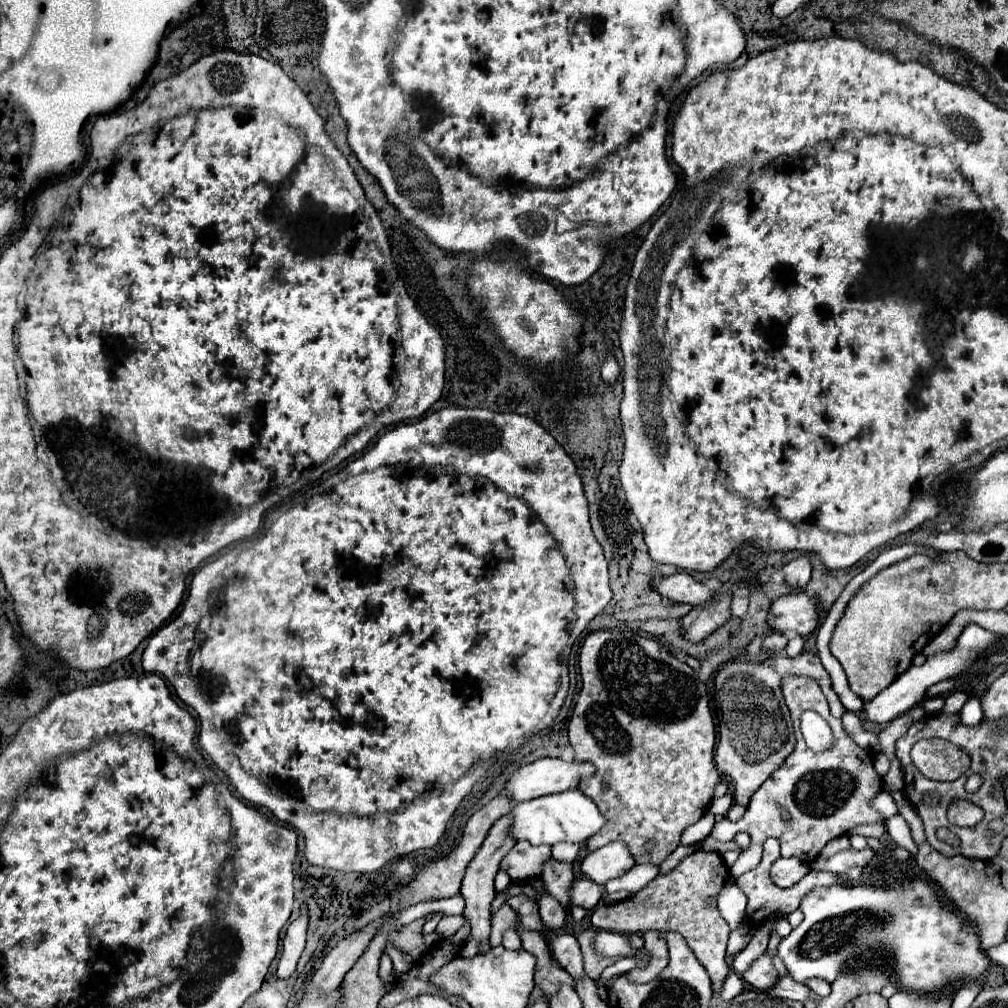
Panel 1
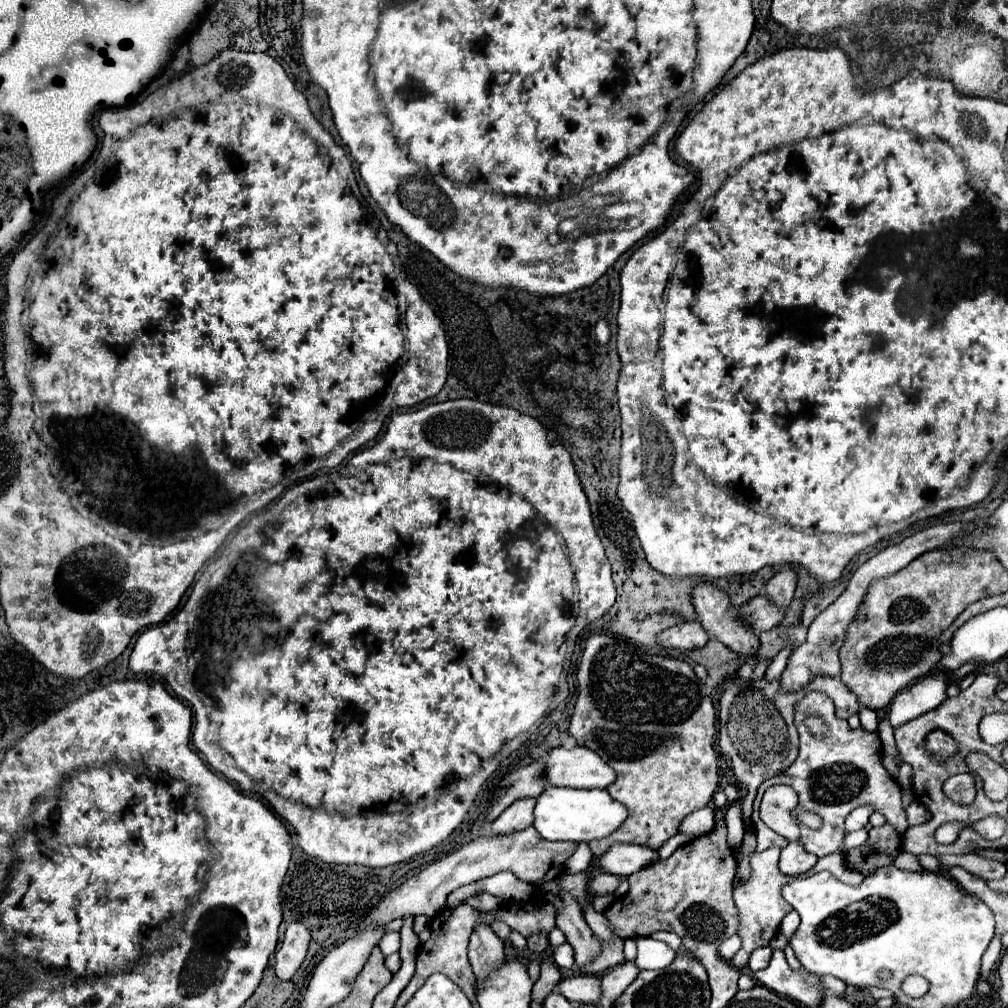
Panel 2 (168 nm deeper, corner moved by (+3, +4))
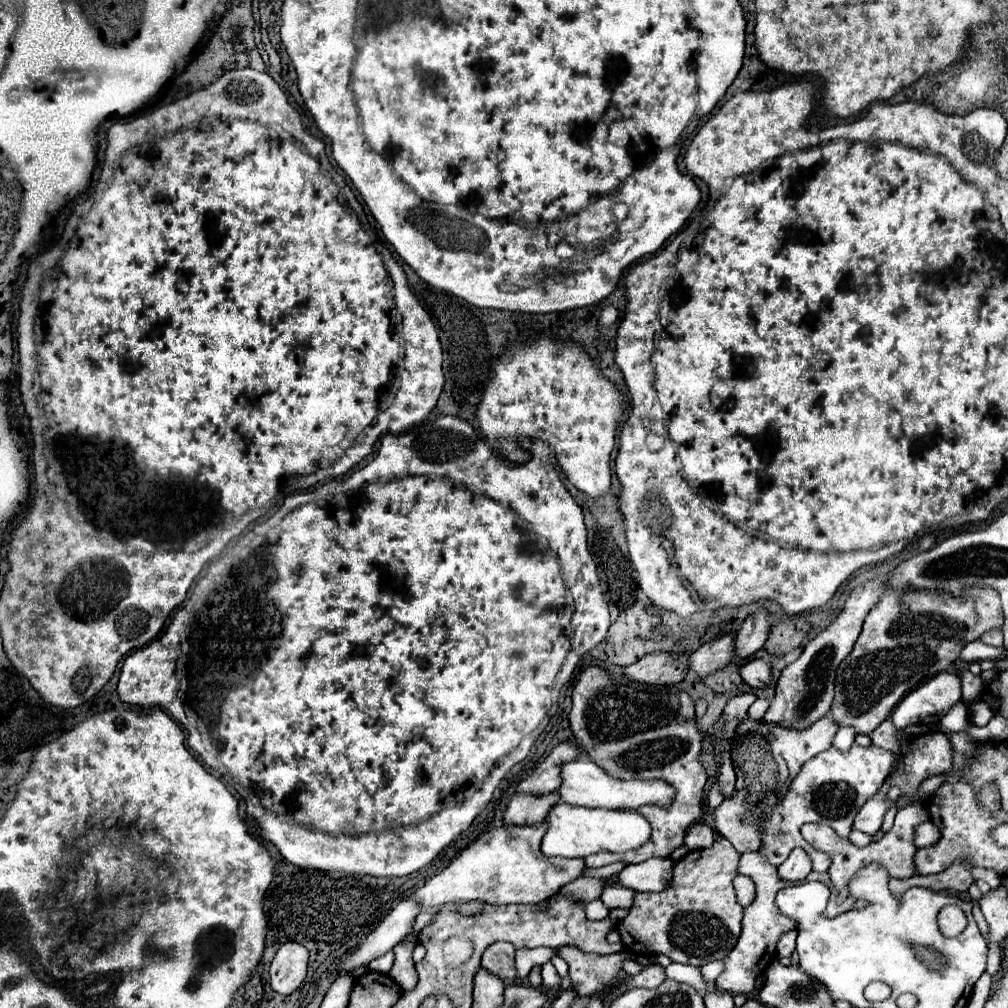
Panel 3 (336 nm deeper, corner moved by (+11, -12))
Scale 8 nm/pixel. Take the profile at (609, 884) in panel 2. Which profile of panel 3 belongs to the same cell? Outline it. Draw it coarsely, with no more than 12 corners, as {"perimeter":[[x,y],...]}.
{"perimeter":[[608,886],[602,902],[608,908],[630,908],[634,890]]}

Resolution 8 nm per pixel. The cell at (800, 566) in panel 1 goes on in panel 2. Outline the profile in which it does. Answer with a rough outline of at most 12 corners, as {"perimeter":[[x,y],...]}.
{"perimeter":[[780,570],[766,584],[778,606],[788,606],[796,590],[796,572]]}

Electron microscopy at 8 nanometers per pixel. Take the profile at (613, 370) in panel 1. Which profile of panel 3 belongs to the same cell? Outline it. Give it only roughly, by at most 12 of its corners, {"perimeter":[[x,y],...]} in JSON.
{"perimeter":[[606,306],[600,326],[612,326],[618,320],[618,308]]}

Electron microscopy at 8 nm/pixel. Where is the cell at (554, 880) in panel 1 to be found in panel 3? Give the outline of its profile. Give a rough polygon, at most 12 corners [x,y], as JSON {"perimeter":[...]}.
{"perimeter":[[574,946],[558,952],[582,998],[616,982],[624,960],[636,954],[598,956]]}

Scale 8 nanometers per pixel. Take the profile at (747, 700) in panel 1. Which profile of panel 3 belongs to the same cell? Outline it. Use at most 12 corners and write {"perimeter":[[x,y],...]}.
{"perimeter":[[744,718],[736,790],[714,810],[740,854],[762,848],[760,820],[836,724],[804,732]]}

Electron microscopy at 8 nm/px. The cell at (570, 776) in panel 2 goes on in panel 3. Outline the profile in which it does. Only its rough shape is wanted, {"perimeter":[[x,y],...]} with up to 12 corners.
{"perimeter":[[590,758],[564,764],[562,802],[670,806],[664,780],[620,780]]}

